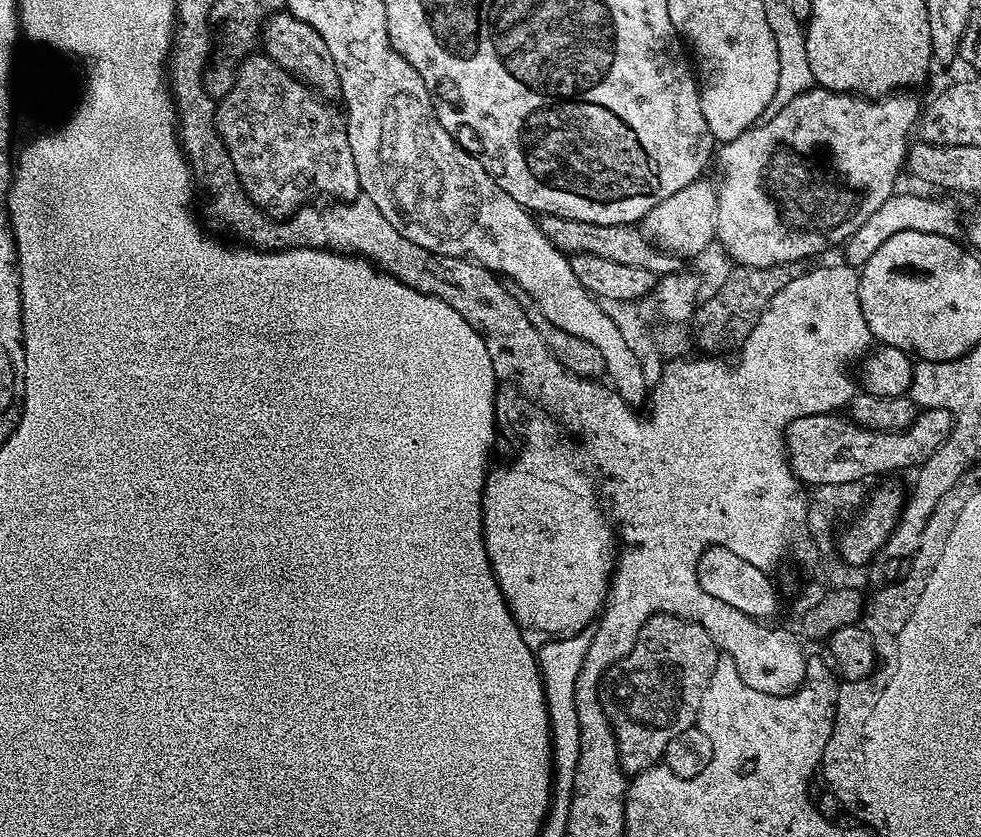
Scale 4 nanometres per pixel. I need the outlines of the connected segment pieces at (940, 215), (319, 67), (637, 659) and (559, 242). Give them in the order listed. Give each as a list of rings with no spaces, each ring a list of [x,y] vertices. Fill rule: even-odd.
[[[902,192],[894,194],[851,235],[851,244],[842,250],[845,263],[849,267],[863,267],[870,260],[871,255],[878,250],[878,247],[882,246],[883,242],[902,230],[915,230],[955,237],[958,234],[956,233],[958,230],[956,208],[948,200],[928,198],[918,194],[902,194]]]
[[[287,10],[273,12],[270,18],[263,21],[262,52],[279,68],[291,72],[297,80],[301,80],[302,83],[319,93],[325,101],[332,102],[340,96],[338,70],[334,66],[334,58],[330,58],[330,50],[326,50],[326,42],[322,42],[314,26],[302,22],[291,12]]]
[[[660,613],[644,624],[634,649],[618,661],[617,668],[624,668],[624,672],[614,671],[608,677],[606,698],[612,700],[612,692],[624,692],[624,700],[628,700],[628,704],[624,704],[624,724],[628,724],[628,732],[617,732],[615,741],[624,744],[619,750],[620,768],[625,775],[633,776],[653,768],[664,744],[692,720],[705,680],[713,668],[710,635],[695,622]],[[612,680],[620,680],[620,688],[612,688]],[[636,740],[640,740],[640,748],[636,748]],[[644,744],[648,744],[648,748],[644,748]]]
[[[541,215],[538,223],[542,234],[550,238],[550,242],[559,252],[569,257],[578,254],[594,254],[597,258],[606,258],[610,262],[619,262],[625,266],[642,266],[642,270],[650,270],[659,278],[670,276],[681,271],[681,257],[672,256],[656,247],[639,227],[630,224],[595,224],[594,222],[578,222],[574,218]]]

